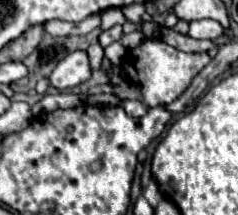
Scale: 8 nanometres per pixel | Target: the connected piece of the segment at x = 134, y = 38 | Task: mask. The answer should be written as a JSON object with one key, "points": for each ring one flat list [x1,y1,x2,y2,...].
{"points":[[134,31,132,33,124,35,121,39,121,42,123,43,124,47,127,50,131,50,139,46,144,39,145,39,145,36,143,35,142,32]]}

